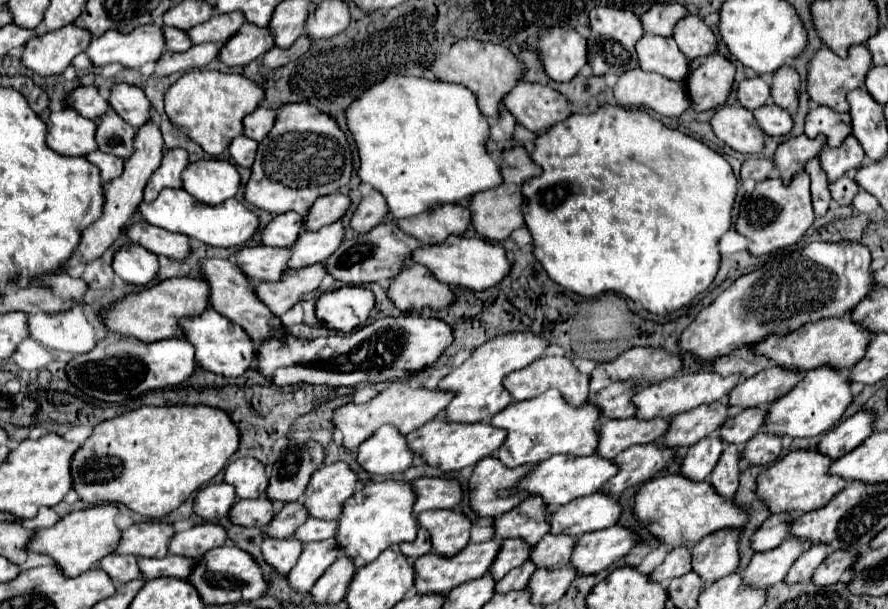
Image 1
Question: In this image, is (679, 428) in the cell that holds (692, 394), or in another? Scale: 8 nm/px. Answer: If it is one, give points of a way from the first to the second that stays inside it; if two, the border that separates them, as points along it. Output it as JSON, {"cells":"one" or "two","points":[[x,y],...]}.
{"cells":"two","points":[[670,419],[676,415],[682,415],[683,412],[692,411],[703,404],[725,400]]}

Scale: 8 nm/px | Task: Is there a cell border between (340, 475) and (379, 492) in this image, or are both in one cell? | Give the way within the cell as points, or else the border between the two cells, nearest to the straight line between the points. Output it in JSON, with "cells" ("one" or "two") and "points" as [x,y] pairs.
{"cells":"two","points":[[337,521],[340,518],[344,501],[351,498],[361,484]]}

